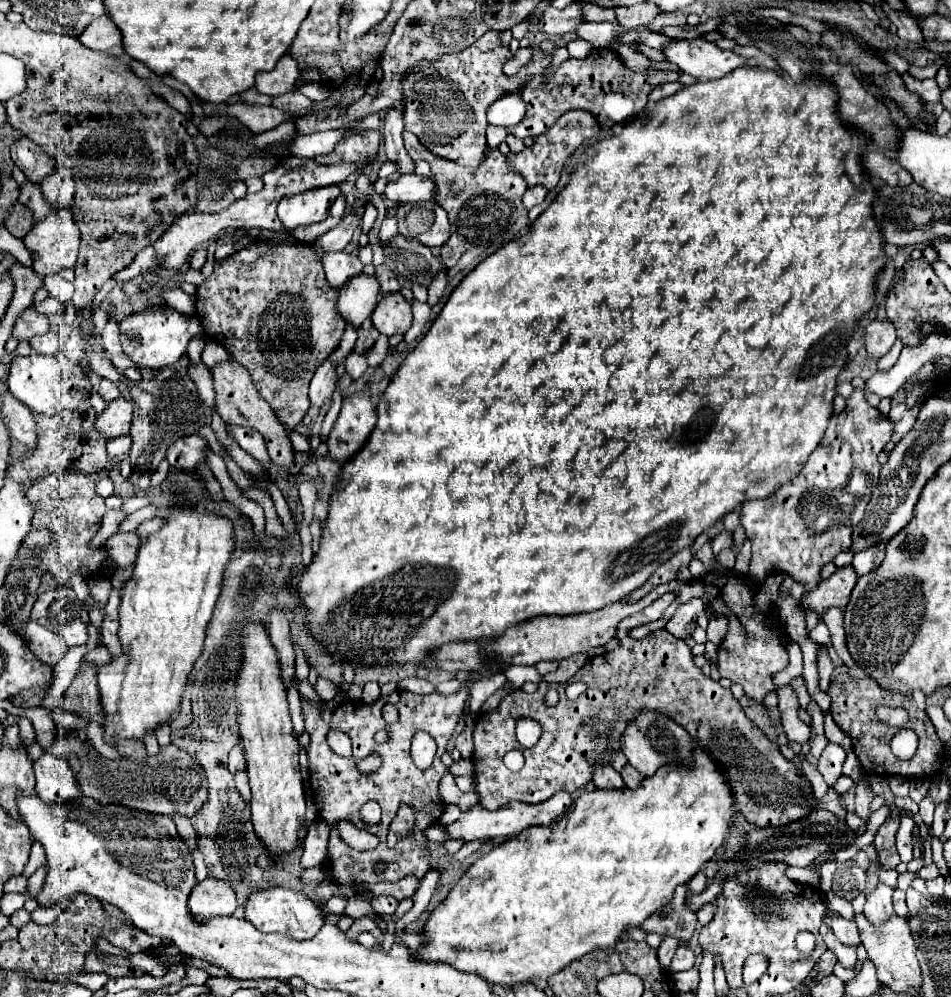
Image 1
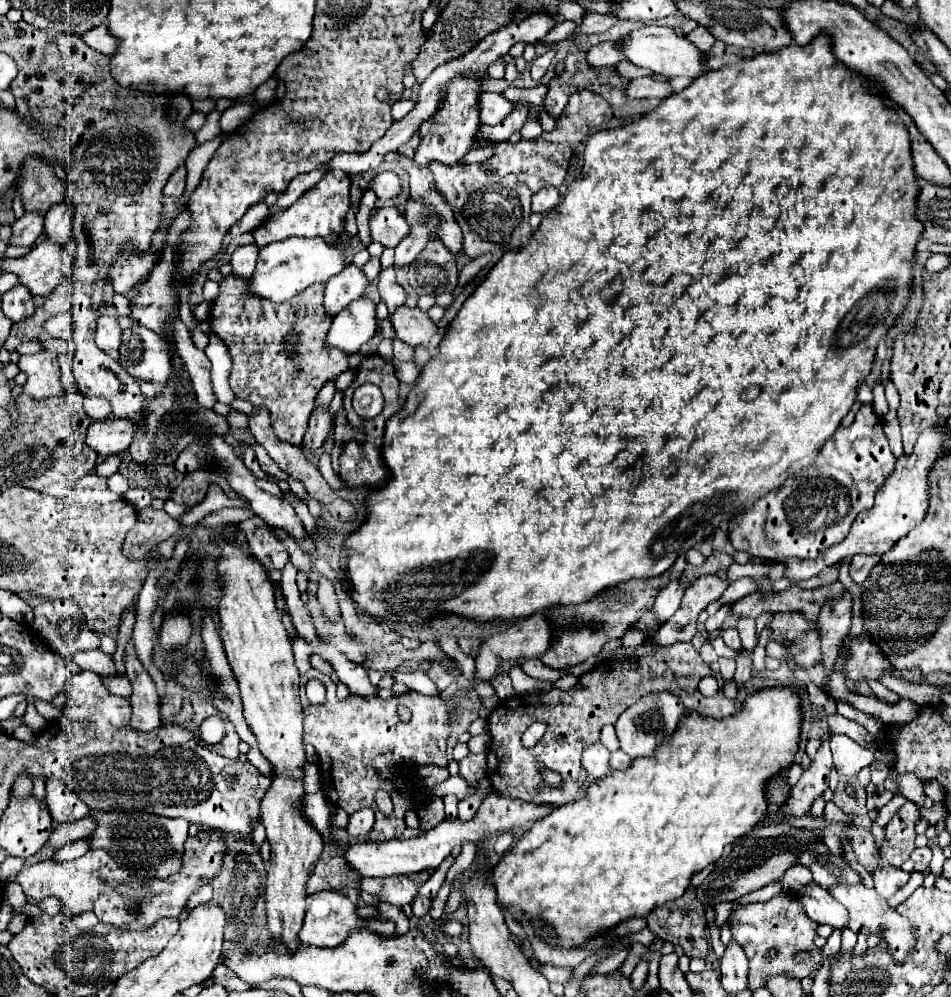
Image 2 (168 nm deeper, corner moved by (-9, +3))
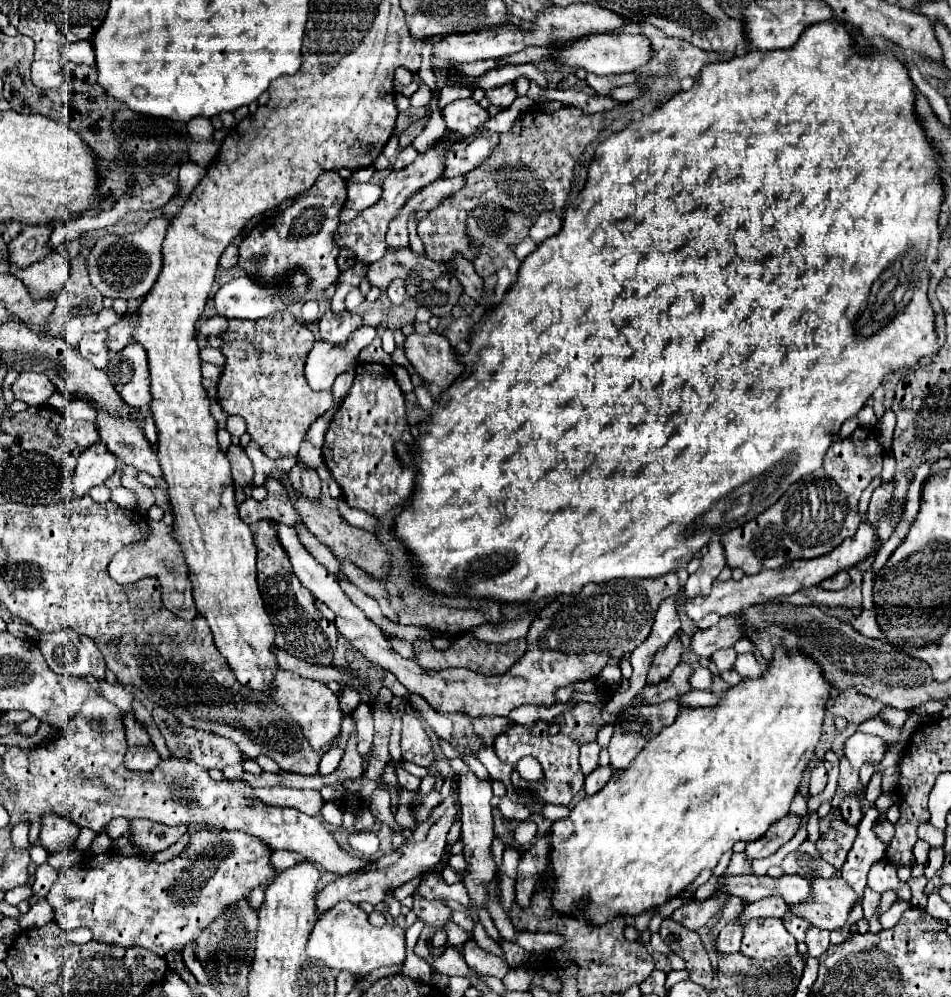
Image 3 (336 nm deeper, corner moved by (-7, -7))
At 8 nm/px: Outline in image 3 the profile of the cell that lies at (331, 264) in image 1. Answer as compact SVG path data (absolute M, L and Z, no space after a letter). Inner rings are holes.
M328 311L324 319L320 319L320 335L328 343L342 345L352 337L352 333L360 325L362 325L362 319L350 311L344 311L342 315L334 315L332 311Z

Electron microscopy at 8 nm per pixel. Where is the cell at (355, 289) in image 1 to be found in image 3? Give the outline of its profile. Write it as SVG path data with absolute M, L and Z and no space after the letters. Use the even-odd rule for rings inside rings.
M360 327L356 335L352 335L352 343L340 351L340 347L332 347L332 343L316 341L306 359L306 381L312 391L328 391L334 379L352 369L358 353L372 343L376 337L374 327Z

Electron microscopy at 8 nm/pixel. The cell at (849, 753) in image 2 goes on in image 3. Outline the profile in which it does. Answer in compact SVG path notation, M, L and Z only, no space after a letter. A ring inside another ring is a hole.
M854 733L844 745L844 755L850 759L854 769L860 769L866 761L882 761L884 753L886 741L868 733Z

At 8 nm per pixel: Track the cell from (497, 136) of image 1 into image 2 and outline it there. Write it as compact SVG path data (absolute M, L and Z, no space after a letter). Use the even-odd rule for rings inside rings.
M488 143L488 145L478 145L476 149L470 149L470 153L466 153L466 157L462 159L462 163L482 163L482 161L488 161L494 153L498 143Z

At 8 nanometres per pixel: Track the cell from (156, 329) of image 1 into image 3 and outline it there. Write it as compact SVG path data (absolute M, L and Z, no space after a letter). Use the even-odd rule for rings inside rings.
M130 343L124 351L110 355L108 367L104 369L110 377L110 383L120 393L120 397L130 407L148 407L152 401L150 395L150 377L148 377L148 357L144 347Z

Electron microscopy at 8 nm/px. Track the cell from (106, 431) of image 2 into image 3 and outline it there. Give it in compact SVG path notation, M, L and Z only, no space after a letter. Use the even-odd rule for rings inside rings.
M94 443L78 457L78 465L72 473L72 491L76 497L86 497L92 487L104 485L104 481L116 471L118 459L104 443Z

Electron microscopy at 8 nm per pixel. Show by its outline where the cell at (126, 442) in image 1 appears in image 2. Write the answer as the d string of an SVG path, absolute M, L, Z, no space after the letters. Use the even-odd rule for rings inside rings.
M110 455L106 457L98 467L96 467L96 473L98 475L104 475L104 477L110 477L112 473L116 473L120 467L120 455Z

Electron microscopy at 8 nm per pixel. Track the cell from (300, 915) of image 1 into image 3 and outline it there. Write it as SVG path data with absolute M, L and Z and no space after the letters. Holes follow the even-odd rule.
M338 903L328 911L328 915L320 915L310 935L306 953L312 959L324 961L332 969L348 969L354 975L366 975L378 967L400 965L406 959L406 943L404 929L400 925L384 925L374 927L368 921L368 913L354 903Z

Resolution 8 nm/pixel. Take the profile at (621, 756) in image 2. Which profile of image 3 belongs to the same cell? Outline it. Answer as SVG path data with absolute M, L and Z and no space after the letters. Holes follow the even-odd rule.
M598 767L598 769L594 769L588 777L586 777L586 785L584 785L584 791L586 791L586 795L594 795L594 793L598 793L606 783L608 783L608 779L612 777L612 769L610 767Z

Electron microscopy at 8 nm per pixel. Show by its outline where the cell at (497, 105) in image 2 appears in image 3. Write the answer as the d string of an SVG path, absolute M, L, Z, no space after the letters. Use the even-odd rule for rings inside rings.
M468 97L468 99L456 99L448 103L442 109L442 117L448 129L464 133L464 135L472 135L488 119L488 111L482 109L478 101Z

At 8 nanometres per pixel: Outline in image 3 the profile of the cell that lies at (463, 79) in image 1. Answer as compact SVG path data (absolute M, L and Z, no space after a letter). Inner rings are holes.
M444 141L444 143L436 145L434 149L430 149L430 151L422 153L422 155L418 155L416 161L414 161L412 165L404 167L402 171L388 173L388 175L384 177L384 183L382 183L382 197L380 197L380 201L374 203L372 207L360 211L352 221L338 225L338 229L336 229L336 233L334 233L336 245L338 245L338 247L348 247L348 249L354 253L356 261L360 261L360 263L374 263L374 261L382 259L382 257L384 257L384 249L386 249L386 247L384 247L384 237L386 237L386 231L388 231L390 221L398 217L398 213L402 211L402 207L406 205L406 201L408 201L416 191L420 191L422 187L426 187L426 185L430 185L432 181L438 179L440 171L444 169L444 147L446 147L446 145L448 145L448 143Z

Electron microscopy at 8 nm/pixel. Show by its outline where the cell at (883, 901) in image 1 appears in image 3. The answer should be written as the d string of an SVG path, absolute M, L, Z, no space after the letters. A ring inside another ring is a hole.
M886 859L876 861L868 871L868 887L876 893L884 891L896 891L902 901L910 901L910 887L902 885L902 881L896 877L896 865L892 865Z

